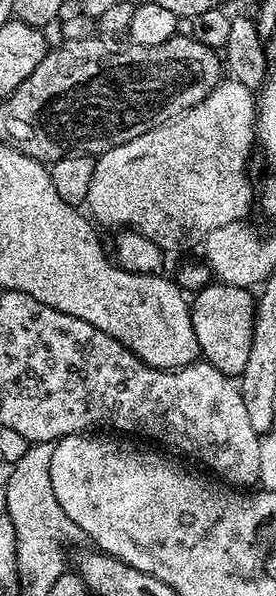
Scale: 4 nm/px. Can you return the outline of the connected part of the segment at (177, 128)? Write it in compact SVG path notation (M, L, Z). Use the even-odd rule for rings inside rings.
M232 79L222 80L221 84L213 88L211 95L207 95L207 99L195 103L195 107L185 109L178 117L171 118L167 123L163 123L127 143L119 143L119 147L111 147L96 158L97 166L95 167L95 175L91 175L91 191L87 202L88 216L98 226L121 225L117 227L133 229L137 233L143 234L147 239L151 239L151 243L155 243L169 255L179 252L180 249L189 249L192 245L200 246L205 237L211 235L211 231L216 231L218 227L227 227L227 223L232 221L245 221L248 218L249 204L252 201L254 204L255 201L255 189L254 186L253 189L249 186L249 177L245 174L245 168L249 165L249 152L255 149L256 132L257 103L254 90L248 89L243 83Z

